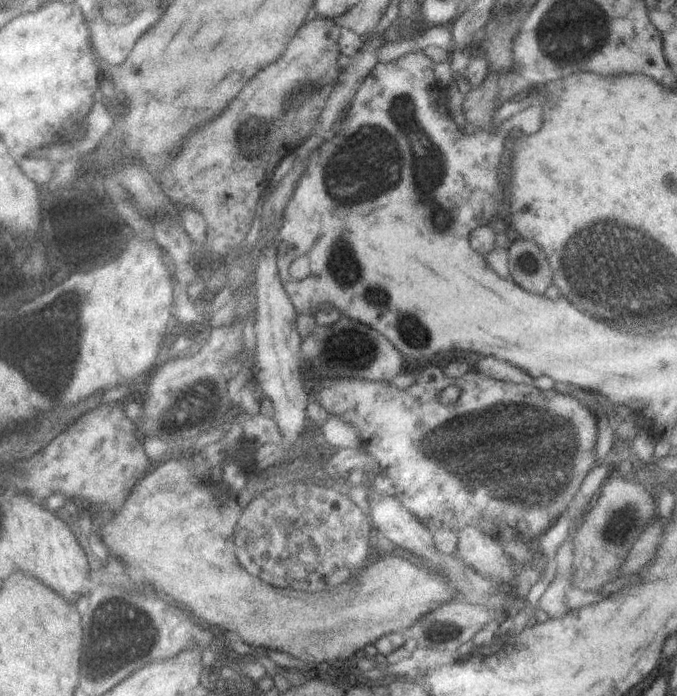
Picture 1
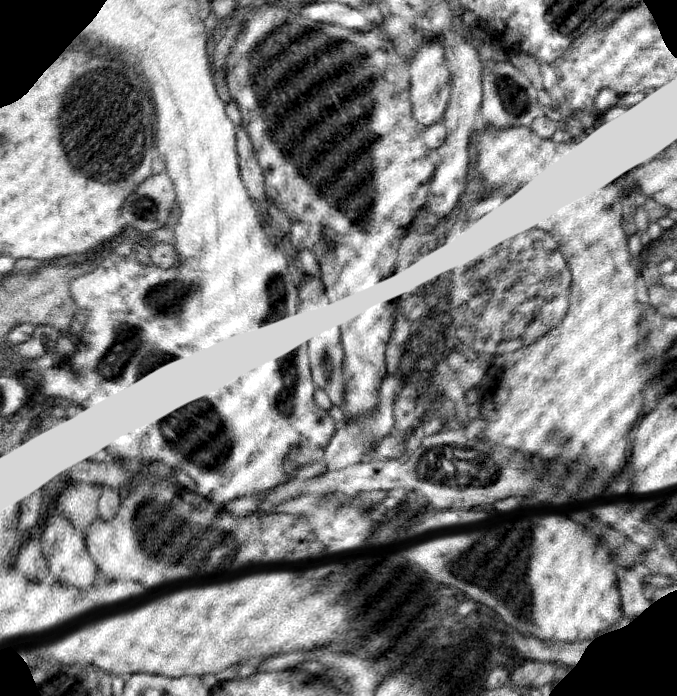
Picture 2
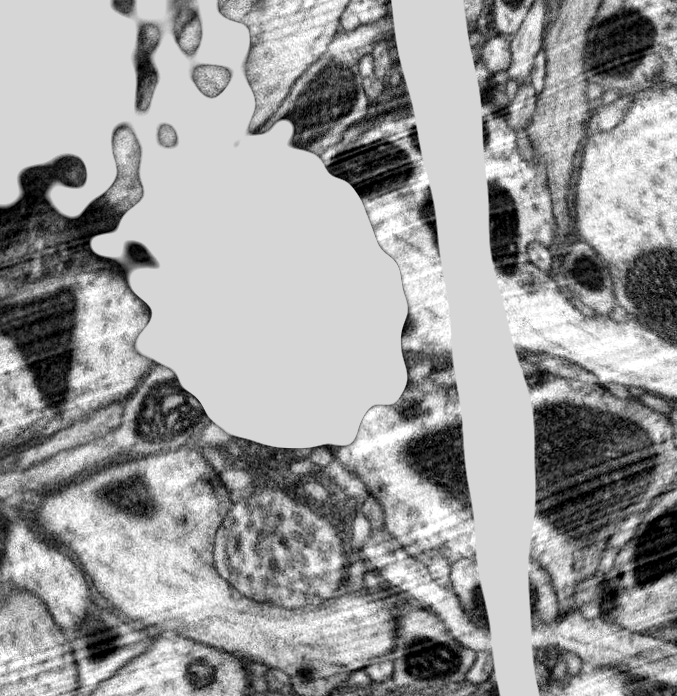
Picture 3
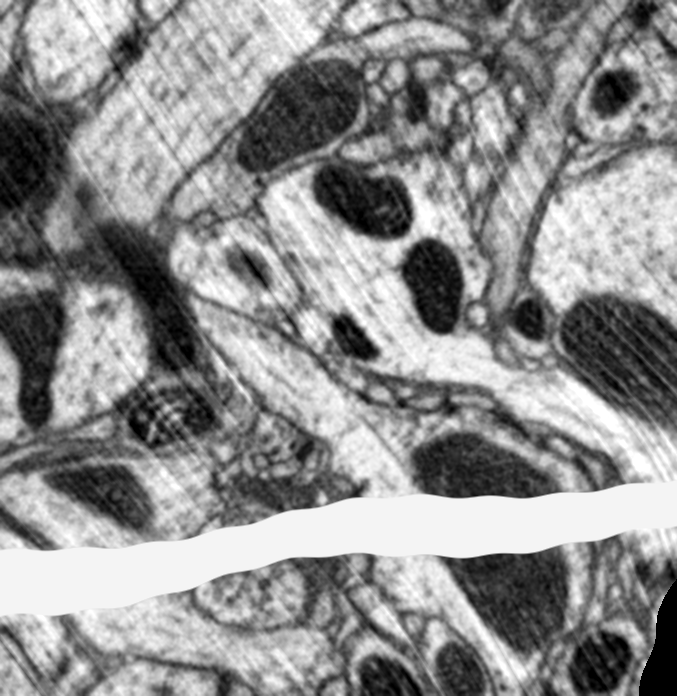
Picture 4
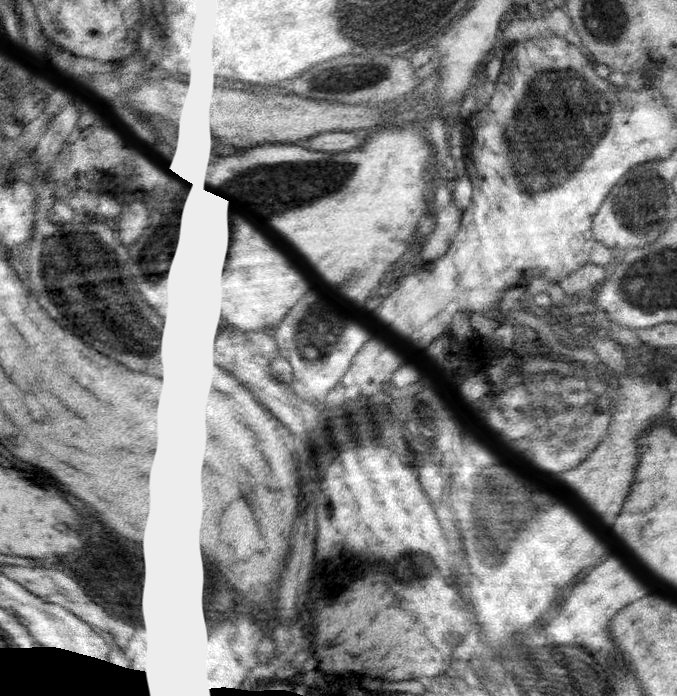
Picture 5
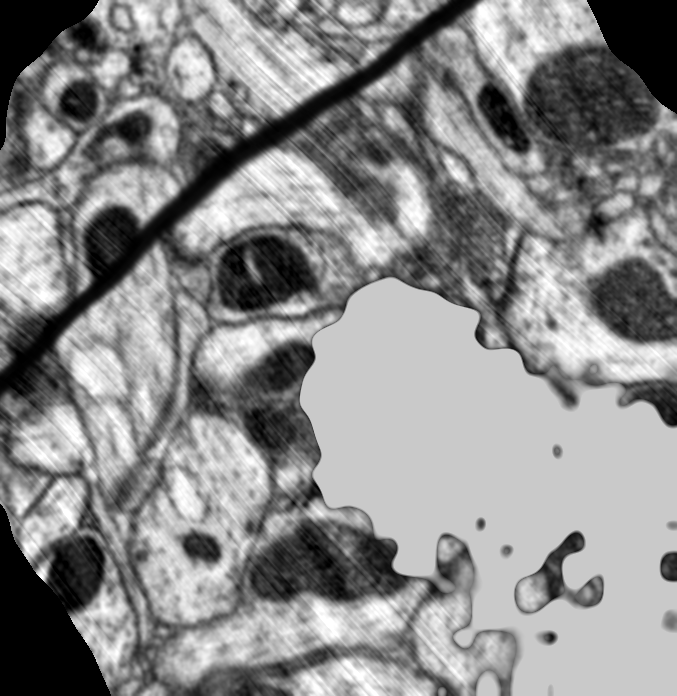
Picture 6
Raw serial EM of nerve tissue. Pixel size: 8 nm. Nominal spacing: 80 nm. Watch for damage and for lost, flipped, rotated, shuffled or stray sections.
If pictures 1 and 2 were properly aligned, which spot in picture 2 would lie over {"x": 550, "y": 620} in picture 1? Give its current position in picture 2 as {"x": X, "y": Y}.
{"x": 448, "y": 2}

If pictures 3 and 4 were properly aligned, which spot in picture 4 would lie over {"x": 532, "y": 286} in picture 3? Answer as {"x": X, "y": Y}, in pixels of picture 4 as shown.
{"x": 461, "y": 335}

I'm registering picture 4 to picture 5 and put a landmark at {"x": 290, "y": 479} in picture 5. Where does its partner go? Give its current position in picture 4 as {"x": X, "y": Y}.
{"x": 115, "y": 249}

